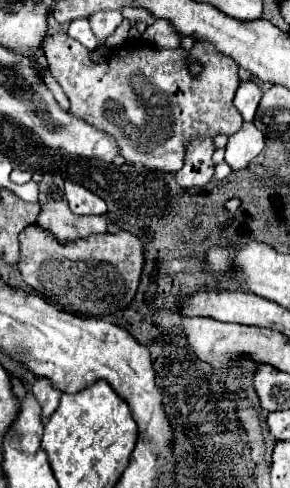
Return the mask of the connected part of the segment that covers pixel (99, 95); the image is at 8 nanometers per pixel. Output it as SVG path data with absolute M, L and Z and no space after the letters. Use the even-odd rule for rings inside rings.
M54 34L44 40L44 54L54 80L70 100L70 112L110 134L120 144L122 156L132 164L176 172L192 140L208 138L218 132L230 136L244 124L232 104L240 84L238 64L220 54L210 42L196 40L190 50L170 50L128 40L114 50L106 62L94 62L92 50L66 34ZM186 58L194 58L200 64L200 74L190 72ZM152 124L156 124L156 128L152 128ZM164 126L166 134L170 128L172 134L160 140L156 130Z

